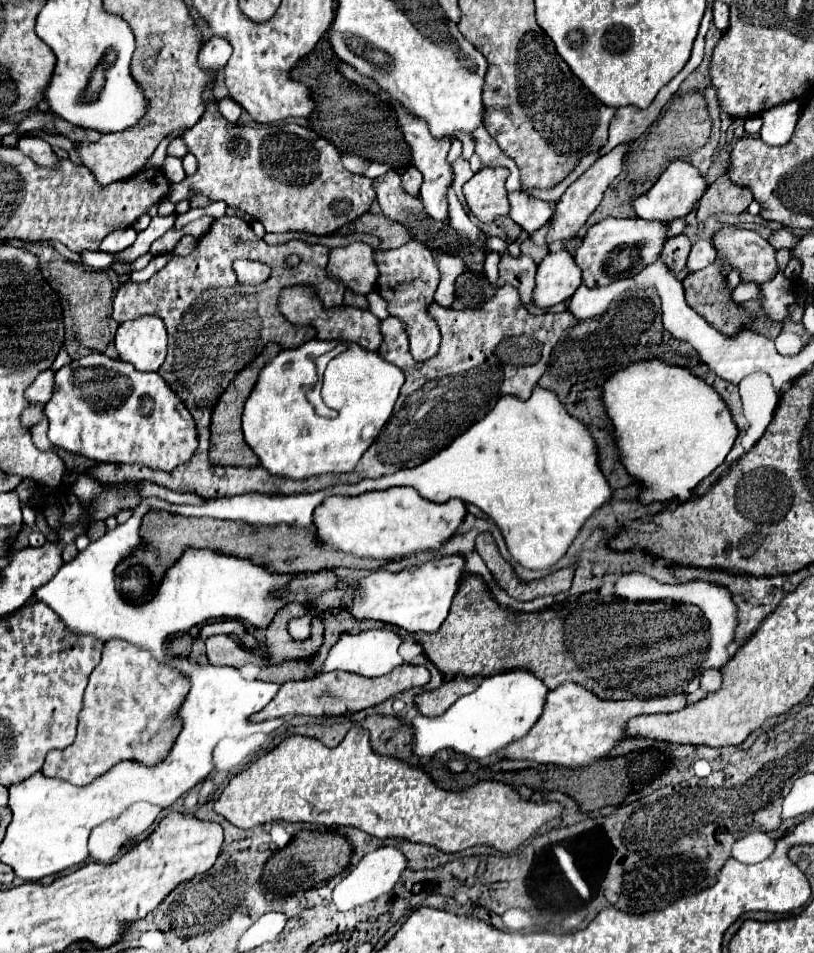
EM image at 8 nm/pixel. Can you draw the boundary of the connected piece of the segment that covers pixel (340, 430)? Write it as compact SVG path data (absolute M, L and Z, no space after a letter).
M311 340L295 350L279 352L259 372L255 388L245 402L245 442L271 474L299 480L327 472L351 472L393 412L405 382L403 372L377 352L367 352L359 344L349 344L345 352L337 354L327 364L323 376L323 402L343 417L317 416L315 408L305 398L305 390L313 388L317 382L317 368L309 354L323 354L327 350L331 350L331 342Z

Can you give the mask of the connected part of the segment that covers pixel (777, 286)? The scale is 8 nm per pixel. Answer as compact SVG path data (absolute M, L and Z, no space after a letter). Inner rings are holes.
M779 250L777 262L779 262L779 274L773 280L761 284L761 292L765 296L761 300L761 306L773 320L785 322L789 318L787 306L795 304L795 282L783 276L783 268L789 262L789 250Z

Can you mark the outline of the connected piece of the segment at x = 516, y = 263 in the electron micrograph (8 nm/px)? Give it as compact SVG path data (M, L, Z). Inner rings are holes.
M509 252L501 254L501 262L499 262L499 280L501 284L511 284L513 288L517 288L521 302L525 306L531 304L531 292L535 288L535 272L537 272L537 264L529 258L529 256L511 256Z

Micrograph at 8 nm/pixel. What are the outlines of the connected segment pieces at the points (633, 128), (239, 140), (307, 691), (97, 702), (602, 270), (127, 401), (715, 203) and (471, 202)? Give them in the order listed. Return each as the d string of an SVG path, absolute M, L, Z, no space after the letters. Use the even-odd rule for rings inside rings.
M705 26L699 30L699 36L697 36L697 40L693 44L693 54L689 58L689 64L655 96L655 100L651 102L649 108L639 110L639 108L633 108L633 106L625 106L625 108L619 108L615 112L615 116L611 120L611 126L609 126L609 140L601 148L599 156L605 156L607 152L611 152L619 144L635 142L655 122L661 108L677 92L679 84L701 64L701 60L703 60L703 36L705 36Z
M213 98L203 118L181 134L191 136L191 152L197 152L197 164L203 166L203 176L199 176L199 194L213 202L225 202L231 208L247 212L257 218L267 232L331 234L359 218L363 212L369 212L377 198L373 180L345 170L339 150L331 142L299 124L277 124L269 128L233 126L221 116L217 104L219 100Z
M401 664L399 668L391 670L387 676L379 678L363 678L349 672L327 672L319 674L313 680L303 682L285 682L281 684L277 696L259 712L253 716L253 720L269 720L279 716L295 716L295 714L309 714L309 716L327 716L327 714L347 714L347 712L359 712L369 706L377 706L383 700L409 690L409 688L421 688L429 682L429 670L425 666L411 666Z
M109 640L103 648L103 656L99 666L91 672L89 684L83 696L83 708L79 712L77 740L65 750L53 750L47 754L43 764L43 776L61 778L75 786L87 786L95 778L109 772L115 764L123 760L139 760L141 764L159 764L163 754L171 752L171 744L175 744L175 734L179 734L179 708L185 702L189 692L189 680L183 672L159 662L153 658L149 650L127 644L125 640Z
M603 218L601 222L593 224L585 238L581 240L581 244L577 246L577 252L575 252L575 264L581 268L583 272L583 282L589 286L589 288L595 288L595 286L607 286L611 284L611 280L619 280L619 278L629 278L633 274L637 274L639 270L643 270L647 264L655 262L659 252L663 250L663 242L665 242L665 232L667 232L667 224L663 222L647 222L647 220L641 220L641 218L631 218L631 220L621 220L621 218ZM621 248L633 248L637 250L637 262L633 262L633 266L625 272L619 272L619 274L609 274L607 272L607 266L609 266L609 258L615 250L621 250Z
M105 354L71 360L55 374L55 392L45 404L51 444L85 458L173 470L197 450L195 422L185 404L157 372L139 372Z
M719 176L703 194L697 208L697 220L705 222L709 216L725 212L725 214L741 214L753 202L753 196L747 188L735 186L727 176Z
M487 166L481 168L465 186L463 194L467 200L467 206L471 212L481 220L481 222L493 222L497 216L507 216L509 214L509 200L507 200L507 188L505 180L509 176L509 170L505 166Z

